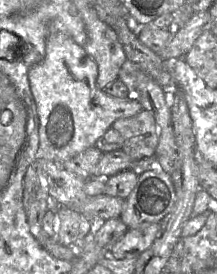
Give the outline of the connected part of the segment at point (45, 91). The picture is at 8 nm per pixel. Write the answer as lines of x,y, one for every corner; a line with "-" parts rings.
52,32
48,35
46,39
46,53
44,58
37,64
33,65
29,70
29,82
30,86
35,98
35,102
37,105
39,119
40,119
40,127
39,127
39,137
40,137
40,145
39,145
39,157
54,161
58,164
62,164
62,162
78,155
79,153
85,151
90,147
94,147
96,141
104,135
104,133
112,127
113,123
122,118
128,118
136,115
141,110
143,110
142,104
135,98
128,99
119,99
112,97
106,93
105,90
100,89
97,86
97,77
98,77
98,64
96,61
87,53
84,46
78,44
70,35
63,32

